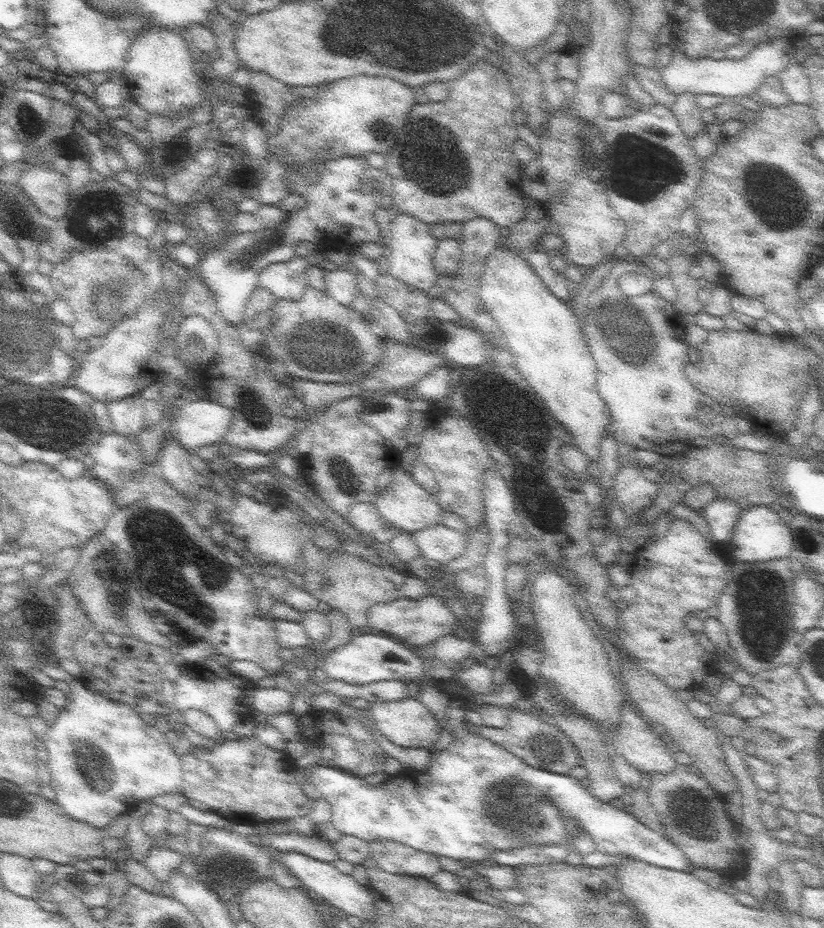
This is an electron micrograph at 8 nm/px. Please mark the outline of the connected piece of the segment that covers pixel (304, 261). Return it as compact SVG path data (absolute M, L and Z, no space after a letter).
M317 248L321 252L299 252L289 262L277 262L273 266L267 266L259 274L259 284L267 288L277 300L297 302L301 300L303 292L311 286L307 278L307 268L315 262L327 260L327 248Z

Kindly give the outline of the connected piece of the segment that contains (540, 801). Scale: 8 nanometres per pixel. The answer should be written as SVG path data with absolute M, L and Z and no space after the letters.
M463 698L461 700L451 700L449 702L449 708L447 708L447 724L445 724L445 730L451 734L451 744L447 746L447 748L439 748L439 754L431 754L431 762L429 762L429 768L427 770L423 770L423 772L417 772L417 770L401 770L399 774L395 774L395 776L385 776L385 780L387 782L383 782L381 786L373 786L373 784L369 784L369 782L365 782L365 778L359 778L357 774L349 774L349 772L345 772L345 770L339 770L337 766L329 766L327 762L321 762L321 764L317 764L315 768L311 768L311 770L307 770L305 774L303 774L303 778L305 778L305 782L307 782L307 788L315 794L315 796L321 796L325 802L329 802L329 810L331 810L331 820L329 820L329 828L331 830L335 830L335 832L339 832L339 834L343 834L343 836L355 836L355 838L361 838L361 840L365 840L365 842L381 842L381 840L391 840L391 842L403 842L403 844L407 844L407 846L411 846L411 848L415 848L415 850L421 850L421 852L427 852L427 854L435 854L435 856L447 856L447 858L453 858L453 860L459 860L459 862L463 862L463 864L485 864L485 866L489 866L489 864L493 864L493 854L495 852L503 852L503 850L513 850L513 848L523 848L523 846L553 846L553 844L563 844L565 842L565 834L571 834L573 836L573 842L575 842L575 834L577 834L577 830L579 832L583 832L583 834L587 834L593 842L595 842L595 846L597 848L601 848L601 850L605 850L609 856L621 856L621 858L635 858L637 862L647 862L647 864L651 864L651 866L659 866L659 868L667 868L667 870L679 870L679 872L693 872L695 870L695 866L691 866L691 862L689 862L689 858L685 856L685 852L681 850L681 848L677 848L667 836L663 838L663 834L659 834L659 832L653 832L653 830L649 830L647 826L643 826L639 820L637 820L637 816L631 816L629 812L627 812L627 808L625 810L619 810L619 808L615 808L615 806L611 806L611 804L603 804L603 802L599 802L591 792L589 792L589 788L587 788L587 784L583 782L577 782L573 776L567 776L567 774L555 774L555 772L545 772L545 770L535 770L535 768L531 768L531 766L527 766L521 758L517 758L517 756L513 756L509 750L505 750L503 746L499 746L499 744L493 744L493 742L489 742L489 738L481 738L479 734L473 734L473 732L469 732L469 730L465 730L463 728L463 724L465 724L465 720L467 720L467 716L465 716L465 706L463 706Z

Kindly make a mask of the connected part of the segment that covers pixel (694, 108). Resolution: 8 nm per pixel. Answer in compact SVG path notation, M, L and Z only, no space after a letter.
M691 92L679 94L677 100L675 100L675 104L671 106L671 110L673 110L675 118L677 118L679 128L681 128L683 134L685 134L687 138L691 138L691 140L695 140L695 136L701 134L701 132L707 128L707 124L705 124L703 118L701 118L701 108L697 106L695 96L697 96L697 94L691 94Z

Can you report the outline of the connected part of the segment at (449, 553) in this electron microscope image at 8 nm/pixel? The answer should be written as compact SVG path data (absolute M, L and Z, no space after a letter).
M441 522L427 530L419 530L413 536L419 546L421 558L425 558L427 562L435 560L437 564L453 562L455 558L459 558L465 552L465 548L469 544L469 538L465 532L451 530L451 528L443 526Z

